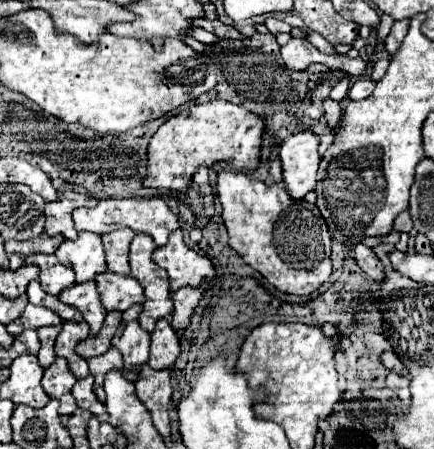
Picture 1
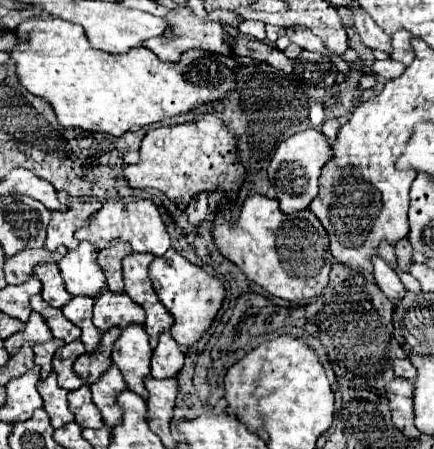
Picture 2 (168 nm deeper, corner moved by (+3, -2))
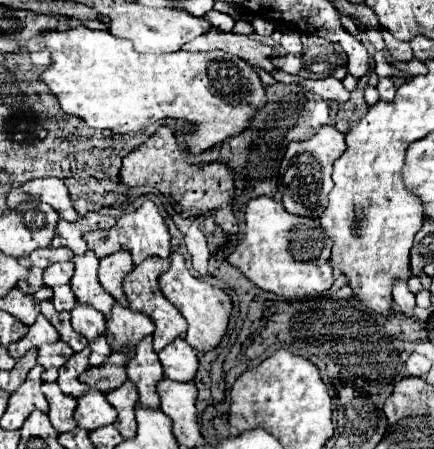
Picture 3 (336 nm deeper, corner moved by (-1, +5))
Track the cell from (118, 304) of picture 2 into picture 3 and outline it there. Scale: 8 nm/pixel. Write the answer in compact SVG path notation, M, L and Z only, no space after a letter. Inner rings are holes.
M116 302L112 314L106 318L106 330L112 350L120 350L122 346L134 346L142 336L152 334L154 322L142 312Z

